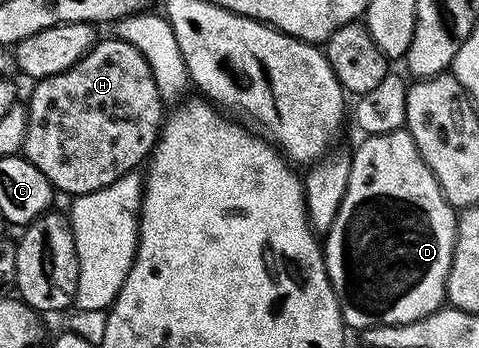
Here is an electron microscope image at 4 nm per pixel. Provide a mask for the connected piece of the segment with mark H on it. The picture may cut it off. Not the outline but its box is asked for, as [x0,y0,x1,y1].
[22,36,166,196]

